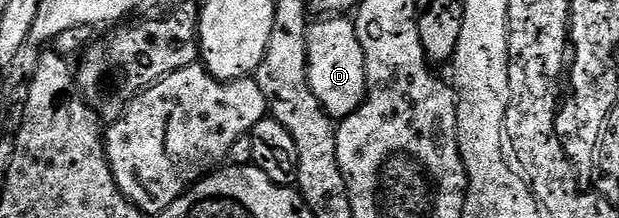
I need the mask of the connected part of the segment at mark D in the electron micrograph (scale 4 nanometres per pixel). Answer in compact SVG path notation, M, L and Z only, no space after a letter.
M323 17L320 23L312 22L307 28L307 40L309 41L309 85L321 101L321 105L327 110L332 120L341 121L353 114L367 99L367 70L365 69L365 53L361 49L361 41L357 41L355 24L347 17Z

